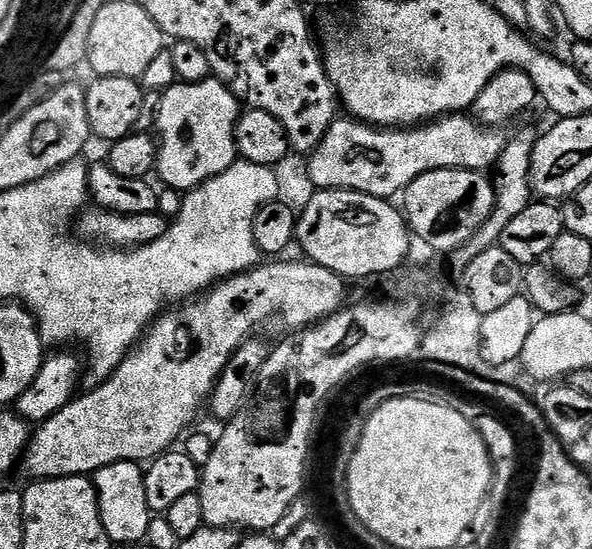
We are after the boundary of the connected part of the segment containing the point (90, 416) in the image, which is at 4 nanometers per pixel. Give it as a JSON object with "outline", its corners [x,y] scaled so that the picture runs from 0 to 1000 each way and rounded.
{"outline":[[[453,474],[409,499],[394,499],[377,514],[365,515],[356,528],[279,563],[218,638],[215,652],[188,689],[176,690],[150,718],[137,716],[123,723],[103,747],[91,750],[91,758],[52,785],[37,836],[37,849],[56,863],[52,869],[73,874],[133,863],[155,867],[162,858],[179,852],[179,845],[248,843],[285,818],[296,807],[291,803],[297,796],[302,800],[319,781],[316,776],[323,772],[324,760],[336,750],[343,732],[346,738],[389,648],[395,648],[409,625],[434,607],[432,599],[451,579],[473,572],[475,583],[488,594],[485,599],[498,605],[554,579],[583,556],[583,508],[519,474],[473,475],[480,474]]]}

